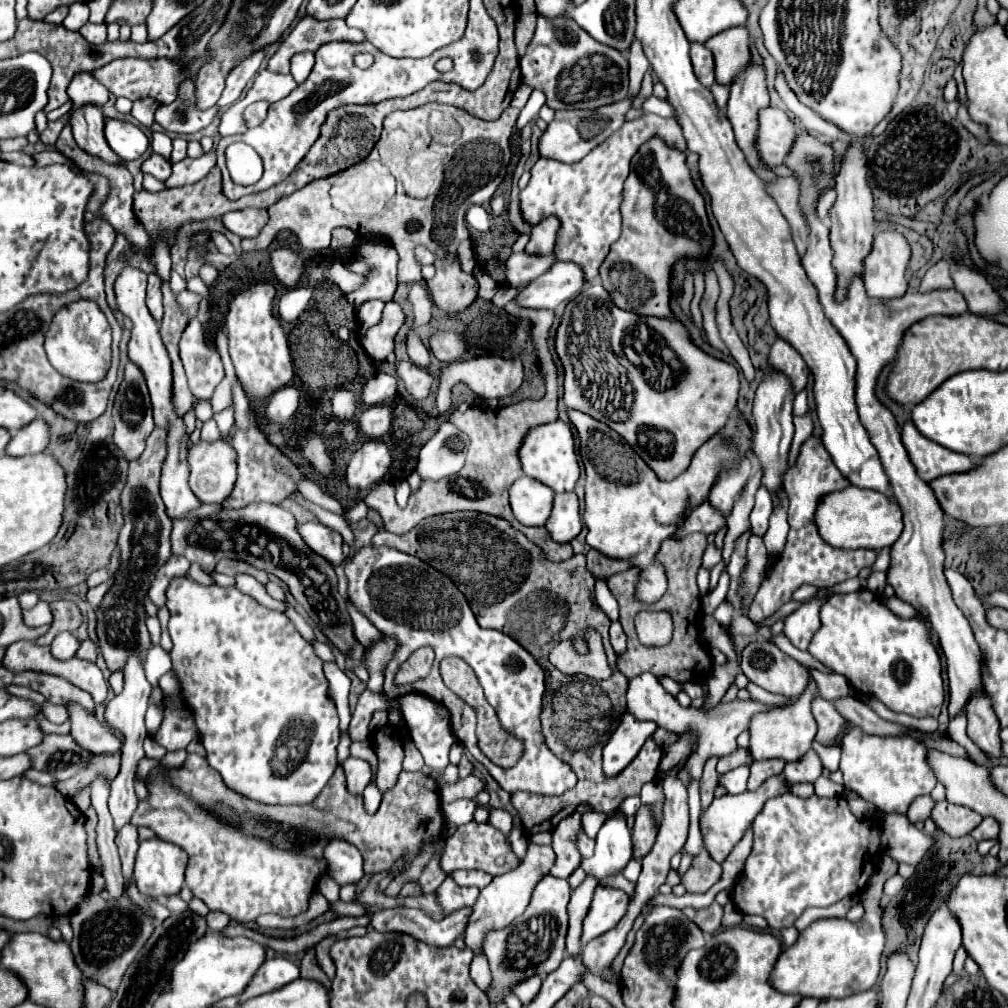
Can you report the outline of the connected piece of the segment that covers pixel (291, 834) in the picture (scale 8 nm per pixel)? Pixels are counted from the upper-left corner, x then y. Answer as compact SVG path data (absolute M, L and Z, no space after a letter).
M189 754L183 768L169 772L173 782L183 788L191 798L203 802L203 806L211 812L221 814L223 820L231 820L231 824L239 824L249 834L267 840L279 848L295 848L299 852L307 852L311 856L321 856L323 848L329 844L331 838L345 838L355 844L363 856L365 872L377 874L387 872L391 862L399 856L407 854L409 862L423 850L425 844L437 842L443 838L443 814L441 814L441 800L439 788L435 780L421 772L401 772L397 784L383 794L383 802L375 814L367 814L363 808L363 796L351 794L345 784L343 768L337 766L335 774L321 790L321 794L305 806L289 804L289 806L271 806L261 804L251 798L237 794L235 790L227 788L207 760L197 754Z

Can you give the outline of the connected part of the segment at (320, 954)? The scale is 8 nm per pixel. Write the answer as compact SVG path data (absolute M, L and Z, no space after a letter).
M328 937L315 944L315 958L317 958L317 964L321 966L321 970L327 974L329 980L333 980L335 976L335 964L331 964L331 956L329 956L329 948L331 944L336 940L336 937Z

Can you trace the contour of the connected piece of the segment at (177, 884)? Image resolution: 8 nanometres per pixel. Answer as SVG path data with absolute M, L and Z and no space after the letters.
M161 838L143 840L135 862L135 882L143 896L163 898L179 894L185 882L187 852Z

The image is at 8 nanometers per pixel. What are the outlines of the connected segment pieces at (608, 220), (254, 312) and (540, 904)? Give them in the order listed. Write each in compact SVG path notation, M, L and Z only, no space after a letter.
M645 114L639 120L625 122L619 132L613 132L603 144L593 148L583 160L575 164L557 164L553 160L537 160L531 168L531 180L519 194L521 218L535 226L547 216L559 218L561 226L555 240L557 260L575 262L581 266L585 282L593 284L599 278L601 260L607 256L613 242L621 234L619 206L623 202L623 182L629 176L629 164L641 144L659 136L669 148L687 152L683 134L675 118L661 118Z
M267 282L253 284L241 290L229 302L229 312L225 316L227 336L229 336L229 354L237 372L237 378L243 384L243 390L249 400L265 398L277 388L283 388L293 378L293 360L289 354L289 344L279 320L273 316L273 298L275 288Z
M551 874L545 876L545 882L537 884L535 898L531 898L523 916L513 920L513 924L503 928L503 932L491 932L491 936L487 936L483 946L493 974L493 988L489 992L491 1000L501 998L515 980L525 980L533 974L547 976L559 968L565 958L569 894L571 888L565 878L555 878Z

